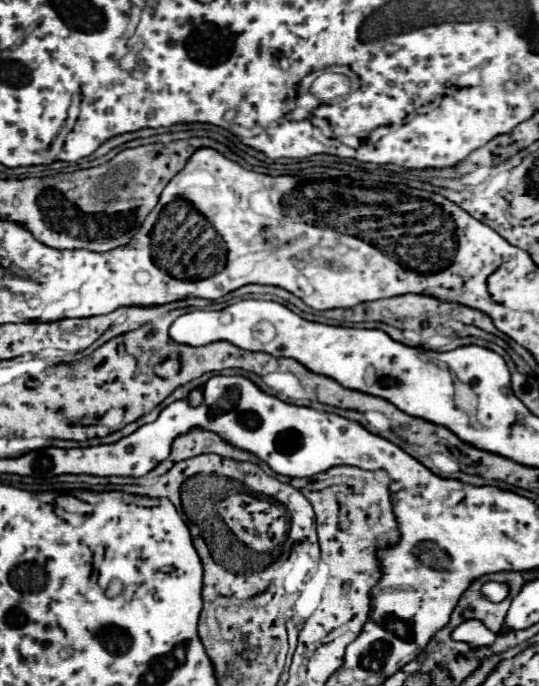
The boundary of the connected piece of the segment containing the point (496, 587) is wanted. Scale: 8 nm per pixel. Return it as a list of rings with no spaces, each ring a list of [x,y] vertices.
[[[489,581],[489,583],[485,583],[485,587],[483,587],[483,595],[485,595],[487,599],[491,599],[491,601],[503,601],[503,599],[507,597],[507,593],[509,593],[509,589],[507,589],[503,583],[493,583],[493,581]]]

